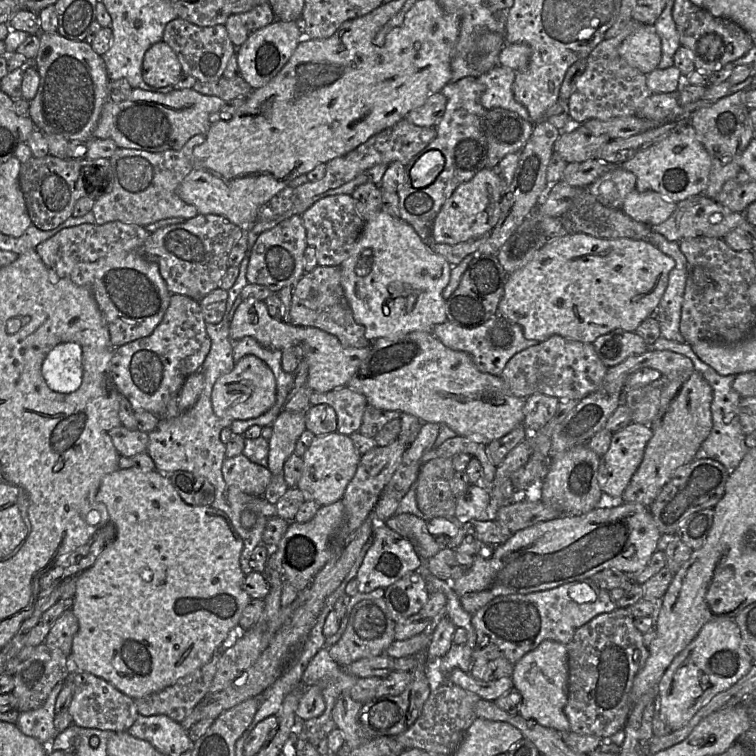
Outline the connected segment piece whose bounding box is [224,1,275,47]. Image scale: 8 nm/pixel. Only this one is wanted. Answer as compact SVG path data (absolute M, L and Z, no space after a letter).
M268 1L240 14L230 15L224 26L235 47L240 47L250 34L275 21L275 15Z

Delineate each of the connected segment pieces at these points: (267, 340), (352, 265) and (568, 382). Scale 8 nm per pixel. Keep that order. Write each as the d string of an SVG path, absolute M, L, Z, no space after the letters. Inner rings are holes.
M254 298L244 300L235 310L230 323L230 338L238 341L252 337L265 348L284 350L292 346L302 346L303 360L308 363L306 385L314 392L328 392L346 387L356 374L362 362L368 357L371 347L345 347L339 339L314 327L294 326L272 318L266 304Z
M380 210L371 219L367 220L348 258L341 264L341 283L345 295L352 309L354 320L365 327L366 339L373 342L378 338L393 338L394 336L404 335L414 331L431 332L435 325L447 321L446 300L443 298L442 292L449 283L451 267L452 265L443 255L435 252L430 243L423 241L414 228L401 218L393 217L387 212ZM437 272L441 273L439 277L435 277Z
M554 335L516 353L507 362L499 377L513 396L522 399L533 394L545 394L558 399L579 401L600 387L607 369L592 344Z

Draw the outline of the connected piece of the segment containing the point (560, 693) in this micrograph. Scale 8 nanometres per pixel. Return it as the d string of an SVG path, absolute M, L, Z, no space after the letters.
M542 641L513 665L511 678L513 689L521 695L518 713L523 718L560 733L570 731L569 720L564 712L568 699L568 656L565 644Z

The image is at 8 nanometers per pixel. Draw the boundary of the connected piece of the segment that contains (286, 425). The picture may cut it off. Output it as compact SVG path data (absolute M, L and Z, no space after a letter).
M282 411L271 428L267 468L272 475L283 474L285 461L295 453L297 440L306 430L305 412Z

